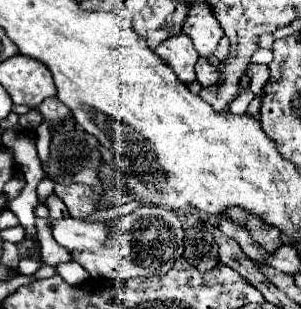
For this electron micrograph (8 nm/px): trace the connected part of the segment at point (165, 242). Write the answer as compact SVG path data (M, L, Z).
M139 206L135 212L107 222L61 218L53 222L53 236L71 252L73 260L79 262L91 278L129 280L165 274L175 264L175 260L183 256L185 248L183 226L177 214L161 206Z

